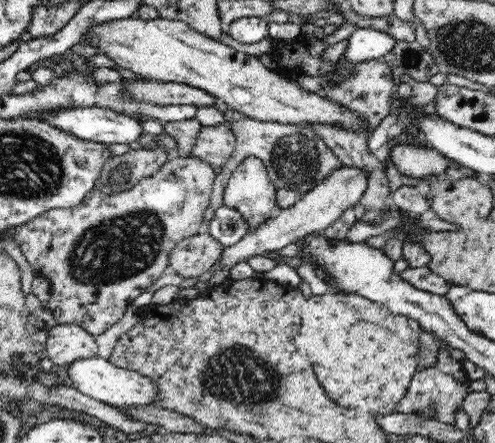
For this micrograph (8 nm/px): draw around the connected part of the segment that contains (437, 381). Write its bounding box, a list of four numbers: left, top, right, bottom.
[395,340,472,425]

